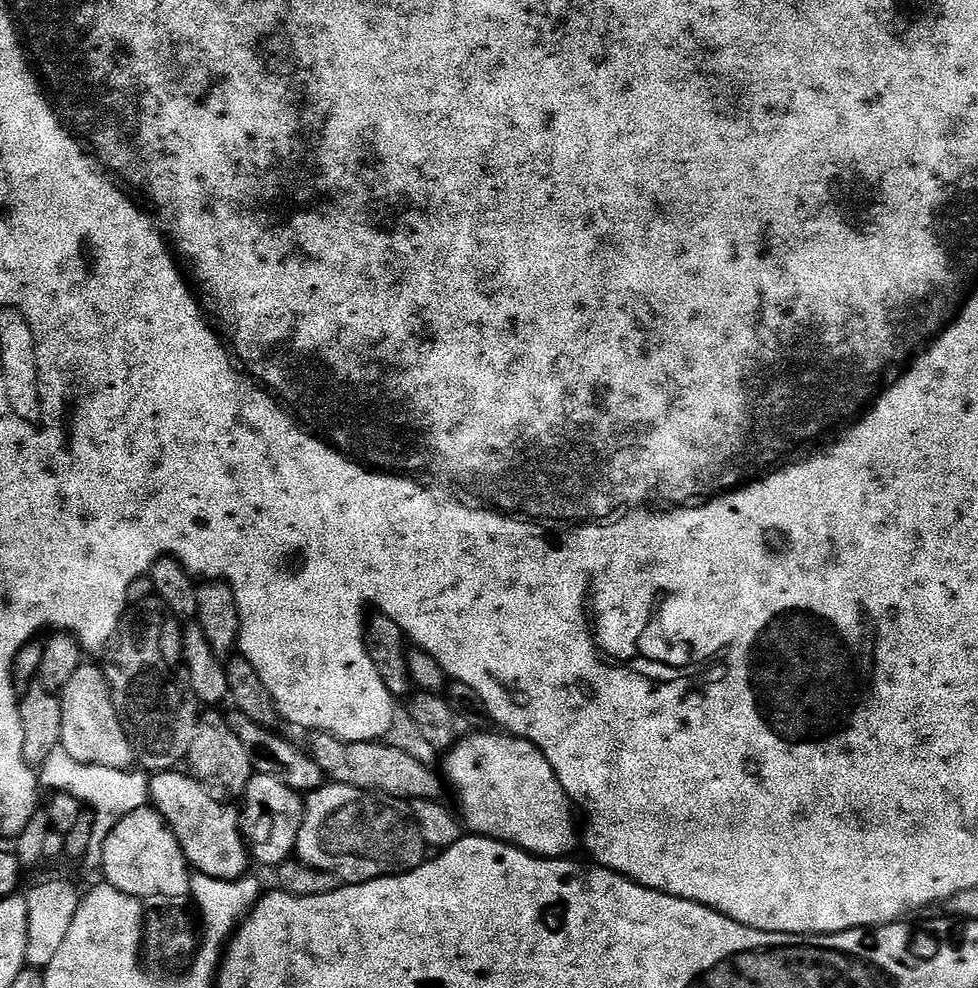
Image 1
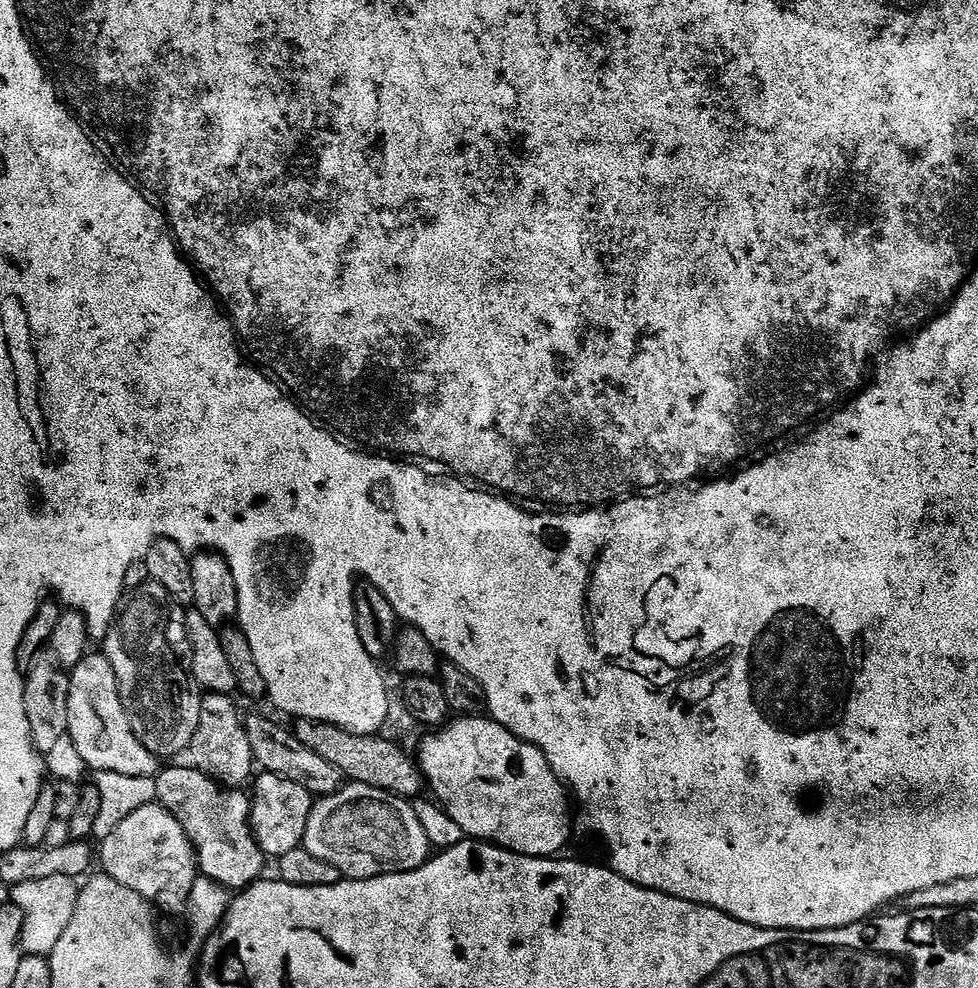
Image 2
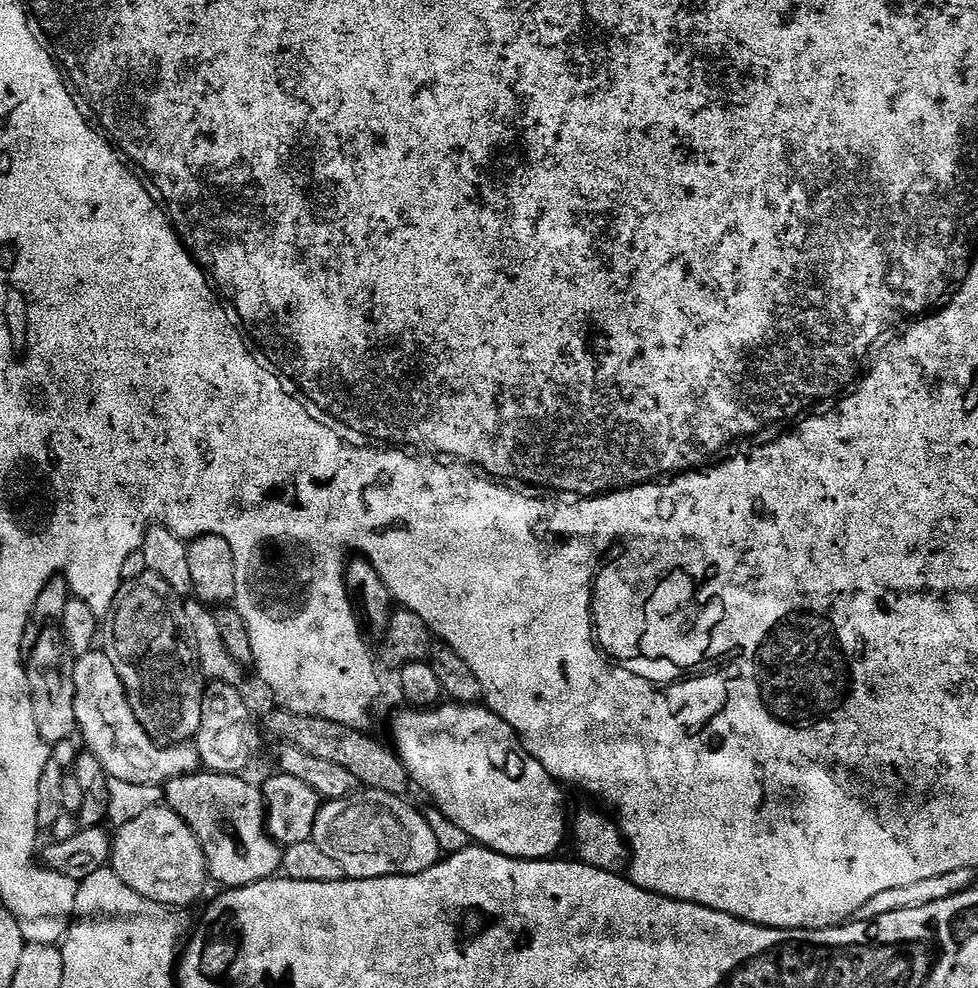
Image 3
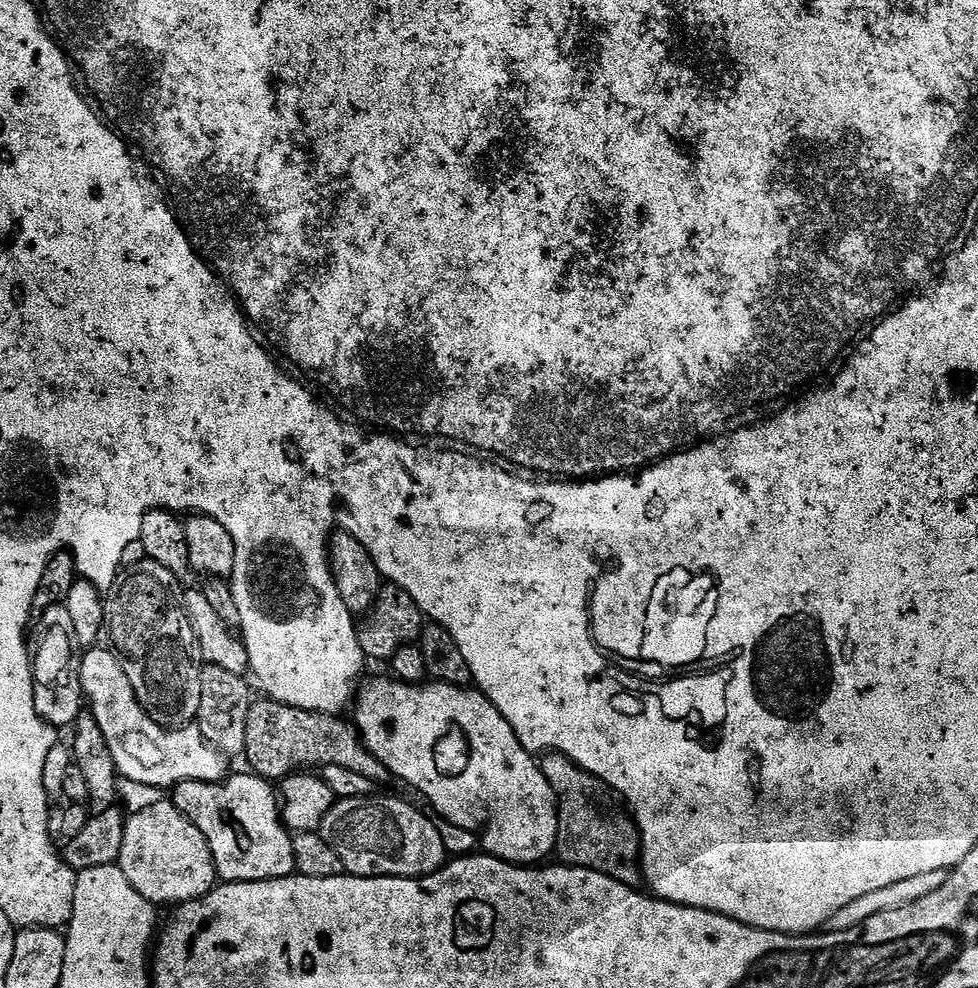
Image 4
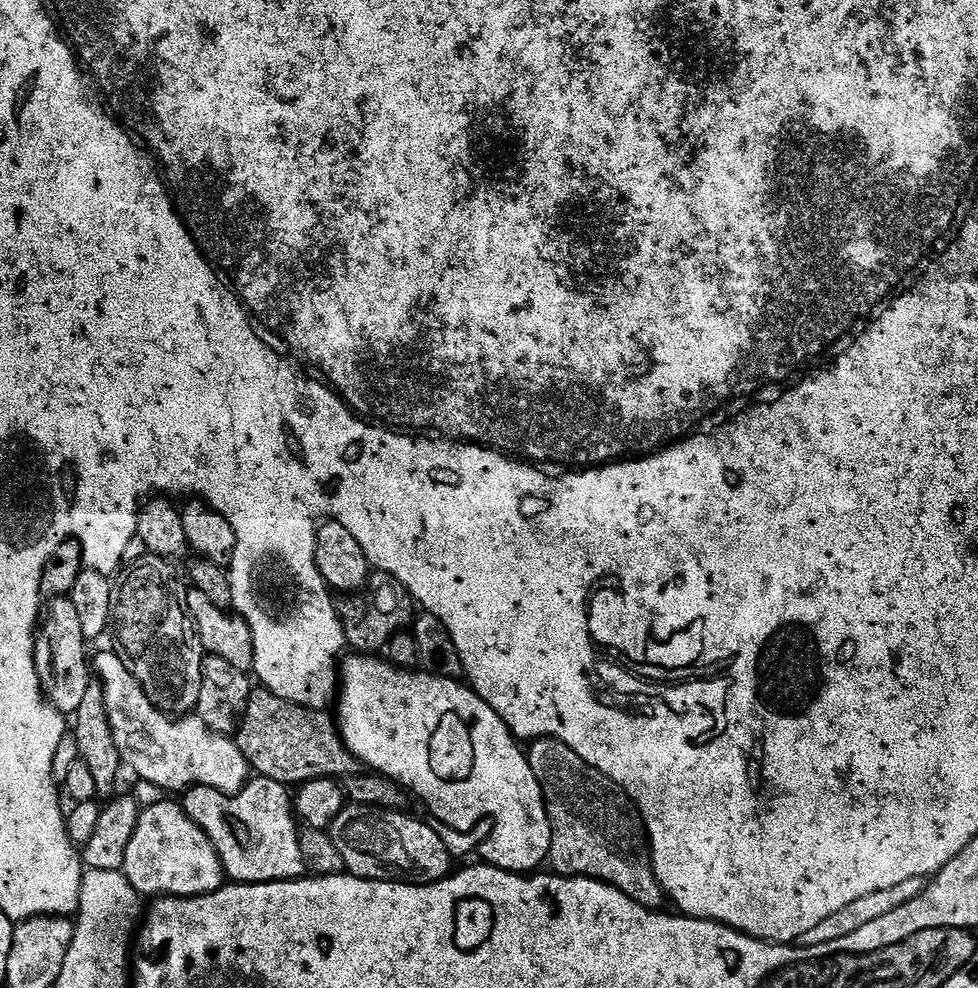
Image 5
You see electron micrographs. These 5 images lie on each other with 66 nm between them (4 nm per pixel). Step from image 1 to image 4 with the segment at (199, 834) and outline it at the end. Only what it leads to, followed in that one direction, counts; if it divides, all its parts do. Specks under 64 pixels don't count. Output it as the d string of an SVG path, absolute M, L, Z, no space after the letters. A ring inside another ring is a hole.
M232 774L219 784L182 782L171 789L172 805L202 830L202 838L206 838L210 846L216 875L221 881L241 884L291 876L297 871L292 845L294 836L280 816L277 789L273 781L255 774L247 775Z

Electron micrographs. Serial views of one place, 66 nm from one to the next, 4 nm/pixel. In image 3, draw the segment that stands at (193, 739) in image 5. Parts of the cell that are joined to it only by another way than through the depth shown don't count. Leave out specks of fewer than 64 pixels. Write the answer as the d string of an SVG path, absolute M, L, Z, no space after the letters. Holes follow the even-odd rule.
M93 650L75 657L70 682L76 688L74 714L79 735L84 735L83 747L101 763L108 778L163 786L201 767L200 756L191 743L161 746L142 730L138 718L134 718L122 678L118 678L114 662L104 651Z

